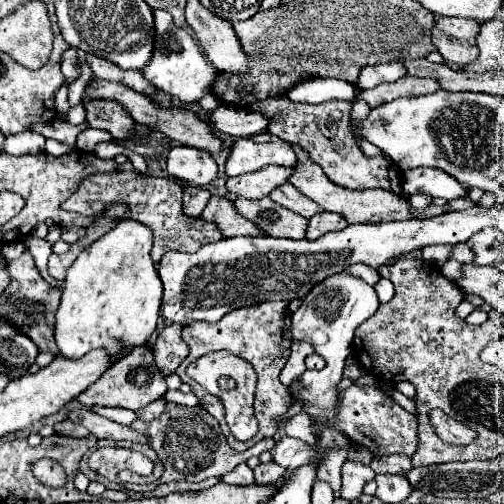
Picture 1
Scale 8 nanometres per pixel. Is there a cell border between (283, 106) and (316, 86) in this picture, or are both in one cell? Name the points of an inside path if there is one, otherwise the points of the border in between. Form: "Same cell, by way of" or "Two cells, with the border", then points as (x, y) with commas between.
Two cells, with the border (286, 94), (291, 101), (302, 104), (319, 104), (325, 103), (325, 101), (332, 101), (333, 99), (343, 99), (353, 103)

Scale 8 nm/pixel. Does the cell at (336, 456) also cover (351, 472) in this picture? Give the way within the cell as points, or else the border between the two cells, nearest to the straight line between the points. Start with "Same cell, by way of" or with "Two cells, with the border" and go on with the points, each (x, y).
Two cells, with the border (340, 491), (342, 485), (341, 470), (344, 460), (346, 460)

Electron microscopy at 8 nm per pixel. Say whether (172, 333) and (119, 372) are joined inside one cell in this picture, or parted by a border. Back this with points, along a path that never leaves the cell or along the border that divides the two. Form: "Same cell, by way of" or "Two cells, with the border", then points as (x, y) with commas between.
Two cells, with the border (152, 350), (155, 363), (157, 364), (157, 367), (159, 368), (161, 375), (164, 378), (166, 378)

